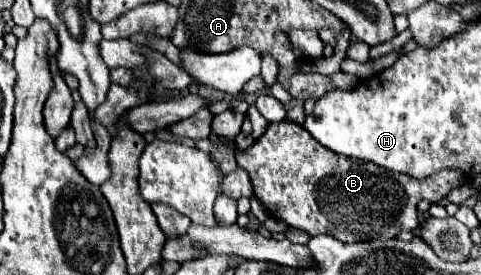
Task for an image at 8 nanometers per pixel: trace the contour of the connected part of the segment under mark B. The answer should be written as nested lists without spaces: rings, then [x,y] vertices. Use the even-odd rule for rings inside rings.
[[[289,120],[271,122],[267,132],[253,146],[237,154],[237,164],[249,172],[255,188],[255,196],[267,206],[271,216],[287,222],[293,228],[305,230],[309,236],[331,234],[337,240],[345,240],[345,242],[389,240],[403,230],[415,230],[419,226],[417,202],[423,198],[429,202],[439,202],[453,188],[459,188],[465,178],[461,170],[449,168],[419,180],[407,174],[391,172],[371,162],[347,158],[323,148],[323,144],[319,144],[303,126]]]

